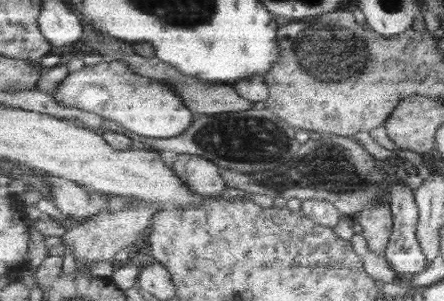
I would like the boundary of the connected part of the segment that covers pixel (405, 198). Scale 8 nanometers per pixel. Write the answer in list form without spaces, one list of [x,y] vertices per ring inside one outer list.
[[[391,175],[386,177],[390,181],[389,201],[395,222],[383,256],[397,275],[418,274],[427,267],[425,255],[416,240],[418,208],[411,189],[393,184]]]

